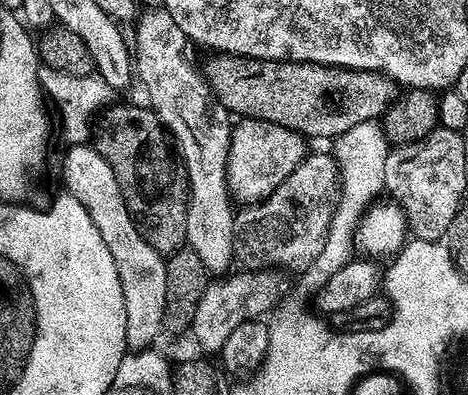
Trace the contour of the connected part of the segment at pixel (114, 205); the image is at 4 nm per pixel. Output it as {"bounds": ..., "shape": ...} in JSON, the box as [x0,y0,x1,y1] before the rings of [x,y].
{"bounds":[63,143,167,351],"shape":[[[75,143],[63,157],[63,181],[67,184],[66,192],[85,211],[89,211],[89,219],[93,219],[93,227],[101,231],[101,239],[105,239],[105,247],[109,247],[109,255],[117,263],[117,275],[121,279],[121,295],[125,295],[125,339],[128,350],[138,351],[152,348],[159,333],[164,332],[165,319],[165,271],[167,262],[164,254],[153,251],[149,243],[137,231],[135,221],[131,217],[129,207],[121,195],[121,187],[117,187],[117,175],[113,175],[113,167],[105,163],[105,159],[90,144]]]}

